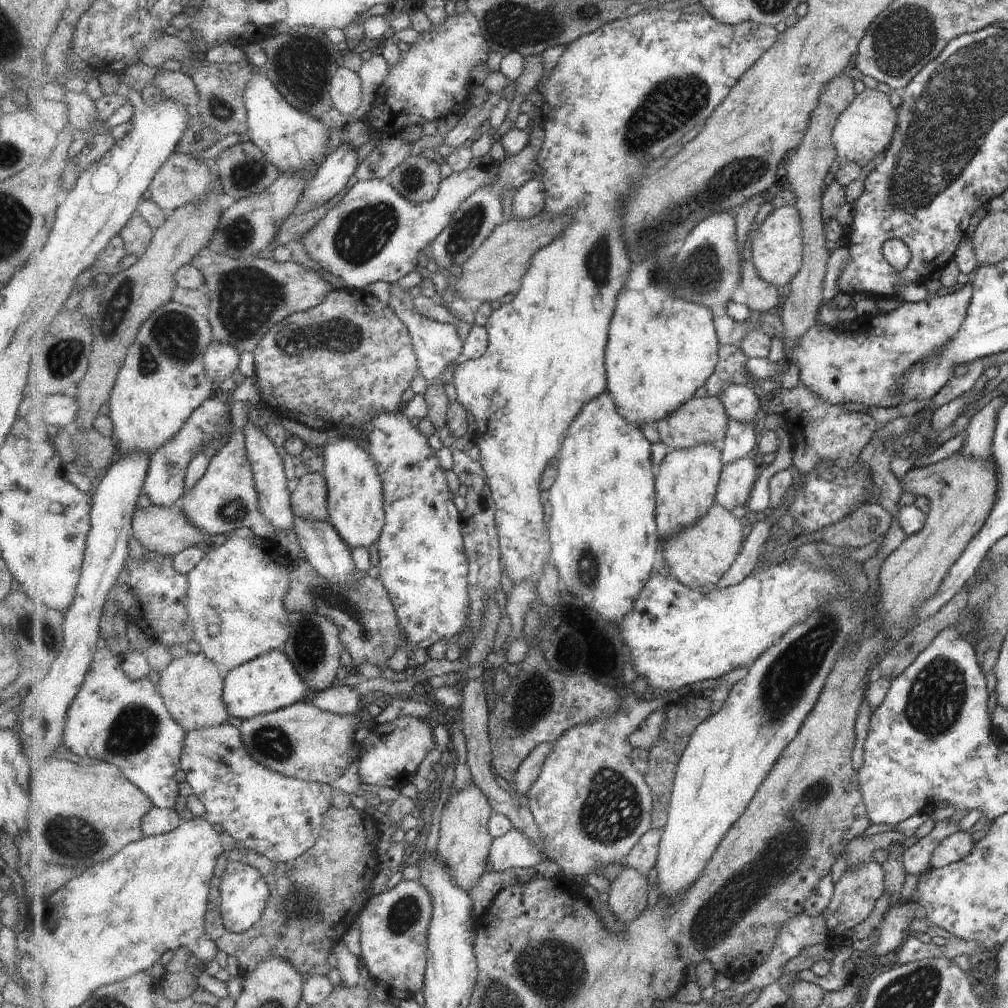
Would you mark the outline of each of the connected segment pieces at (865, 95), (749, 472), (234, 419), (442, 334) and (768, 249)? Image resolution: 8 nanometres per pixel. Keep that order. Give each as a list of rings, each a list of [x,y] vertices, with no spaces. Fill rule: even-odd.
[[[864,89],[843,110],[833,128],[833,145],[838,149],[838,163],[853,163],[860,167],[879,156],[889,145],[894,133],[896,112],[888,96],[877,89]]]
[[[755,454],[725,465],[716,502],[728,511],[735,510],[737,506],[747,508],[751,491],[758,479],[756,468],[758,464],[758,454]]]
[[[231,401],[229,415],[232,431],[229,441],[211,461],[205,476],[193,490],[186,491],[180,505],[187,518],[206,533],[213,535],[231,535],[240,528],[250,528],[253,534],[261,538],[276,539],[278,530],[263,514],[260,506],[260,494],[254,479],[254,470],[248,457],[246,436],[243,427],[249,421],[249,402]]]
[[[390,284],[389,305],[399,315],[399,318],[408,328],[416,353],[418,354],[419,372],[428,382],[439,380],[439,376],[445,372],[445,368],[460,360],[461,353],[464,349],[464,340],[457,334],[457,327],[452,324],[440,323],[436,320],[427,318],[422,315],[415,306],[415,299],[409,293],[408,288],[401,288],[399,284]]]
[[[785,205],[772,211],[758,228],[752,240],[754,265],[764,281],[777,286],[787,286],[794,281],[804,263],[804,226],[799,209]]]

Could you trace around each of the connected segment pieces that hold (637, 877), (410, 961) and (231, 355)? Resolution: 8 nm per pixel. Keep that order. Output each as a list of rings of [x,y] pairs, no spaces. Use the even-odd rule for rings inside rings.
[[[626,866],[620,877],[608,888],[608,906],[610,911],[618,918],[619,921],[630,925],[637,917],[644,913],[649,904],[649,882],[638,870]]]
[[[402,880],[392,889],[377,893],[371,897],[357,922],[361,934],[361,958],[369,970],[373,982],[384,989],[388,998],[410,999],[426,985],[428,963],[428,938],[434,913],[434,902],[430,890],[419,880]]]
[[[214,340],[207,349],[204,365],[212,381],[224,380],[237,368],[242,369],[240,352],[234,346]]]

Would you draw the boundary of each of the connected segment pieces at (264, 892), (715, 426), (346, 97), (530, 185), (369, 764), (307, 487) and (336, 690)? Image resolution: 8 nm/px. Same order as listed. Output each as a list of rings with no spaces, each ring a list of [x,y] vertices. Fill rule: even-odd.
[[[233,861],[227,865],[222,875],[220,895],[223,924],[231,933],[238,935],[247,932],[261,920],[271,896],[271,888],[266,878],[254,866],[241,861]]]
[[[693,397],[679,411],[655,425],[661,442],[674,449],[690,449],[705,443],[721,446],[730,425],[730,415],[719,397]]]
[[[341,66],[331,81],[330,95],[334,108],[343,114],[354,114],[359,110],[364,97],[364,86],[359,73]]]
[[[542,180],[526,182],[514,198],[514,211],[517,219],[530,219],[541,214],[546,208],[546,188]]]
[[[410,716],[399,717],[382,725],[373,725],[369,736],[363,742],[363,755],[359,759],[358,772],[361,781],[367,784],[389,786],[397,790],[409,791],[413,776],[425,756],[436,748],[433,740],[432,722]]]
[[[323,472],[303,475],[292,488],[290,501],[295,514],[330,522],[328,484]]]
[[[333,684],[327,690],[311,695],[310,699],[321,710],[344,715],[357,715],[361,710],[360,692],[351,685]]]

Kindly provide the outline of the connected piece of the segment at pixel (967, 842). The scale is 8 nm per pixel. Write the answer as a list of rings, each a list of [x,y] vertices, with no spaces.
[[[961,830],[943,838],[932,851],[931,868],[942,867],[962,859],[974,845],[970,834],[967,830]]]

